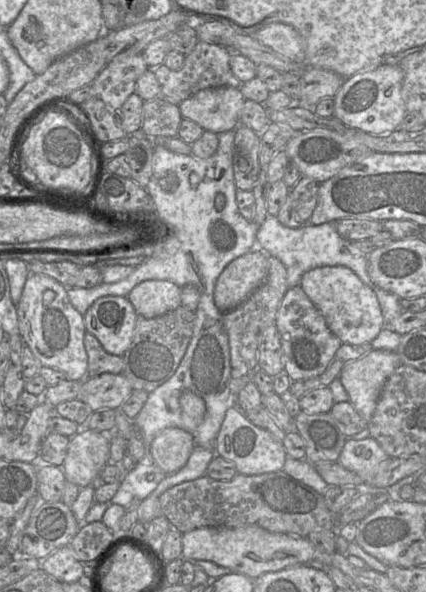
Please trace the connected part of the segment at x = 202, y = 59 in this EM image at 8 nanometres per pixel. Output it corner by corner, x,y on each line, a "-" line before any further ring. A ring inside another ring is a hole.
199,41
193,51
185,56
184,65
179,71
171,70
164,64
151,69
160,84
162,97
172,104
179,105
200,90
218,87
239,88
242,83
230,68
231,54
231,49
224,46

